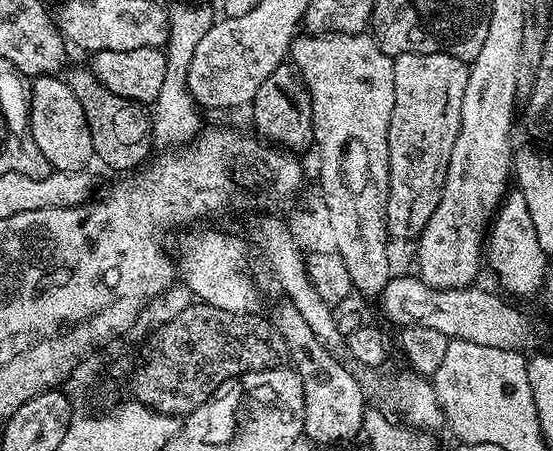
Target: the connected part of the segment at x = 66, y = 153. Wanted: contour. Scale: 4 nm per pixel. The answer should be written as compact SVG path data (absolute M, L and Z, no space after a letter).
M49 75L31 82L28 122L34 143L38 143L38 151L46 155L55 172L79 173L89 168L88 160L91 162L94 157L90 127L86 123L86 115L82 115L82 103L78 103L74 91L70 91L67 80Z

